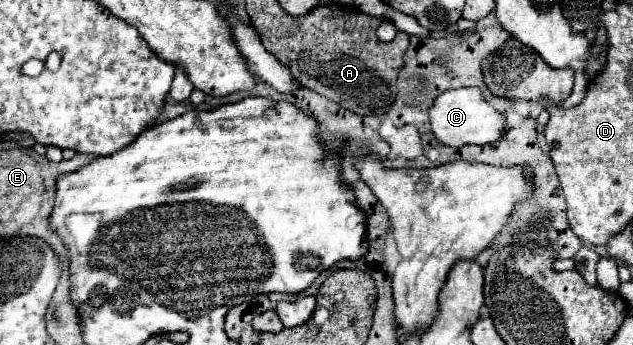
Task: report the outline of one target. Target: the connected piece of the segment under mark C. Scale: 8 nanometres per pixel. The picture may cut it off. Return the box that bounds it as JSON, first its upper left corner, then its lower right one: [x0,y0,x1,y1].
[431,87,507,147]

